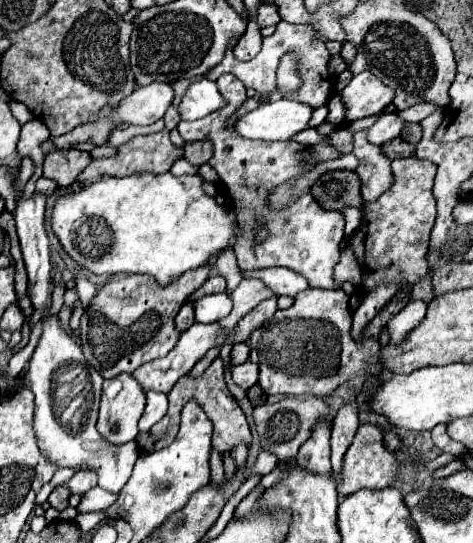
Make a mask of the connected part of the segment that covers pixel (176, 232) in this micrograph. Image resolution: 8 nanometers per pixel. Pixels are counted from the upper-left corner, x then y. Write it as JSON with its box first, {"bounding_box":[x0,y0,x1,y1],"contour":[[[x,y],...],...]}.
{"bounding_box":[52,173,238,285],"contour":[[[132,173],[128,177],[102,177],[90,185],[86,185],[84,189],[78,189],[74,193],[66,193],[62,197],[56,199],[54,203],[54,211],[52,211],[52,233],[60,239],[64,251],[76,261],[80,263],[82,267],[90,269],[92,273],[96,275],[114,275],[114,273],[146,273],[146,275],[152,275],[156,277],[156,281],[160,285],[166,285],[170,283],[174,277],[182,275],[184,271],[188,269],[196,269],[204,263],[210,261],[210,257],[222,249],[226,249],[228,245],[234,245],[232,239],[236,241],[236,235],[238,235],[238,225],[236,225],[236,217],[232,217],[230,211],[226,211],[226,207],[220,207],[212,197],[208,197],[202,189],[202,183],[204,179],[200,175],[180,175],[180,177],[174,177],[172,173],[162,173],[162,175],[152,175],[152,173]]]}

